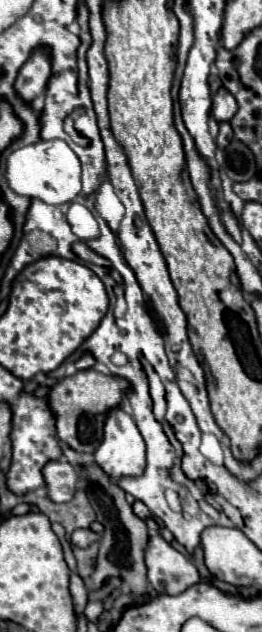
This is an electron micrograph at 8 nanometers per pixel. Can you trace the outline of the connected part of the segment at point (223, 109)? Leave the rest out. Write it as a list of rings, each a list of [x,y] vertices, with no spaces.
[[[221,87],[215,95],[213,95],[213,105],[211,105],[211,115],[217,121],[231,121],[231,117],[237,113],[237,101],[233,99],[233,95],[229,91],[225,91],[225,87]]]

